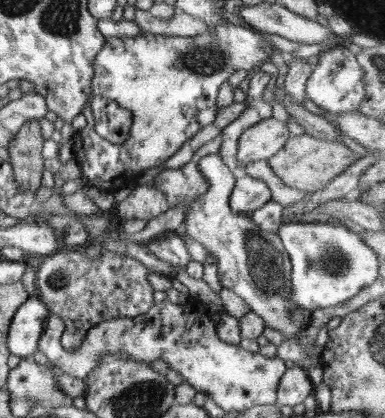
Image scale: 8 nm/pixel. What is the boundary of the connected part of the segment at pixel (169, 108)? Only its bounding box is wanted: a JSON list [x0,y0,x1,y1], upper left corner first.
[71,22,276,192]

